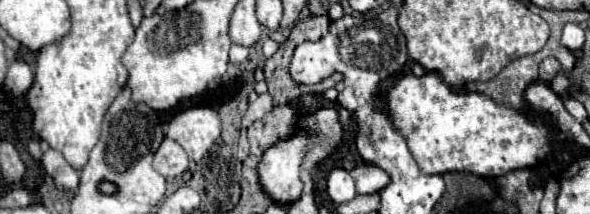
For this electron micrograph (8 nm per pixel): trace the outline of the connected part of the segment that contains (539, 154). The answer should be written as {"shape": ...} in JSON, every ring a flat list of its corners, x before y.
{"shape":[[431,72,421,78,409,74,401,78,391,90,389,90,389,116,393,118,397,130,405,134,409,148,413,150,413,156,417,158,417,164,421,170,427,174,445,174,445,172,471,172,475,176,501,176,507,174,509,170,517,168,529,168,535,162,543,160,545,156,551,156,551,140,557,140,551,130,525,116,523,112,517,110,507,110,505,106,495,104,483,94,457,94,453,92,441,78,439,74]]}

